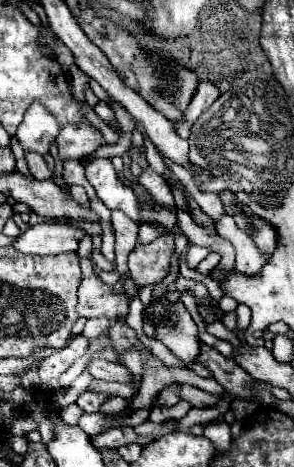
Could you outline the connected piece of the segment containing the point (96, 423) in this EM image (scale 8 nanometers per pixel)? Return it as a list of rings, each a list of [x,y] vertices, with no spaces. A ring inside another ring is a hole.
[[[84,413],[78,421],[82,431],[86,431],[90,437],[98,435],[104,431],[104,417],[100,413]]]

